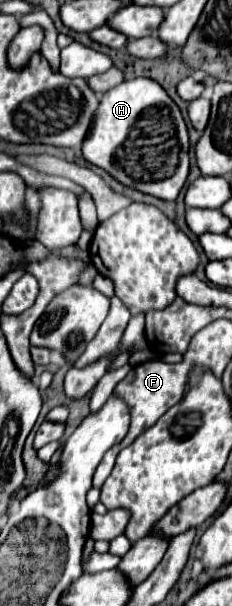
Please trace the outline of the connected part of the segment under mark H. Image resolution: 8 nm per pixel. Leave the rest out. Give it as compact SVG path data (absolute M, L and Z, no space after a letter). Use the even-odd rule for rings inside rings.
M144 76L126 80L100 98L94 126L90 128L90 134L82 146L82 154L90 164L104 168L122 184L138 188L162 200L176 200L180 194L190 174L188 150L188 126L180 108L158 82ZM134 130L138 130L138 140L144 146L138 146L134 142ZM136 148L144 152L136 152ZM124 150L130 150L130 160L122 158ZM138 154L144 154L144 158L138 160Z

